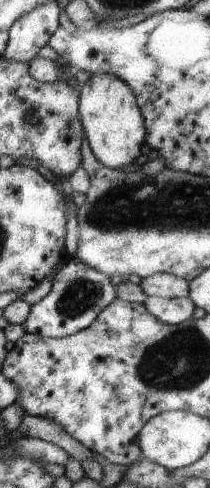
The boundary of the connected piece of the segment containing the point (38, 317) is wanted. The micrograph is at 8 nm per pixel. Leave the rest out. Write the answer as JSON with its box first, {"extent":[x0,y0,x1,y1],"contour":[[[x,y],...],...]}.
{"extent":[21,259,115,337],"contour":[[[68,259],[53,274],[47,293],[29,308],[21,327],[25,333],[39,337],[67,337],[86,328],[115,298],[115,286],[110,284],[109,276],[87,267],[76,259]]]}

